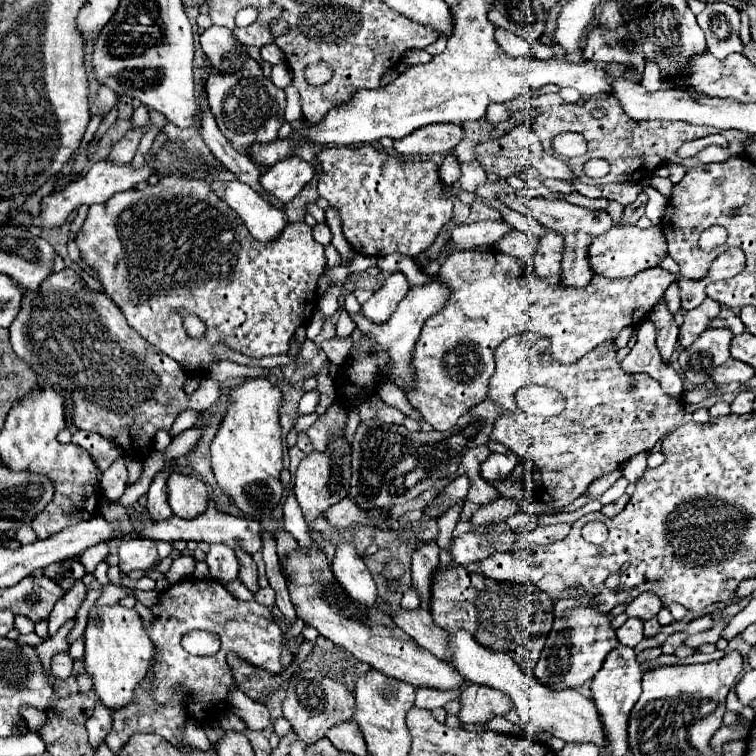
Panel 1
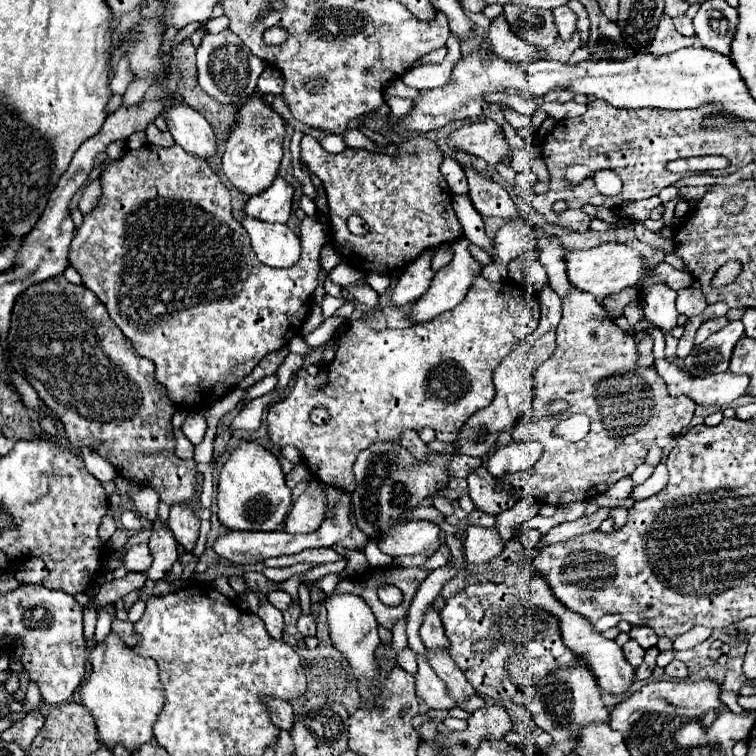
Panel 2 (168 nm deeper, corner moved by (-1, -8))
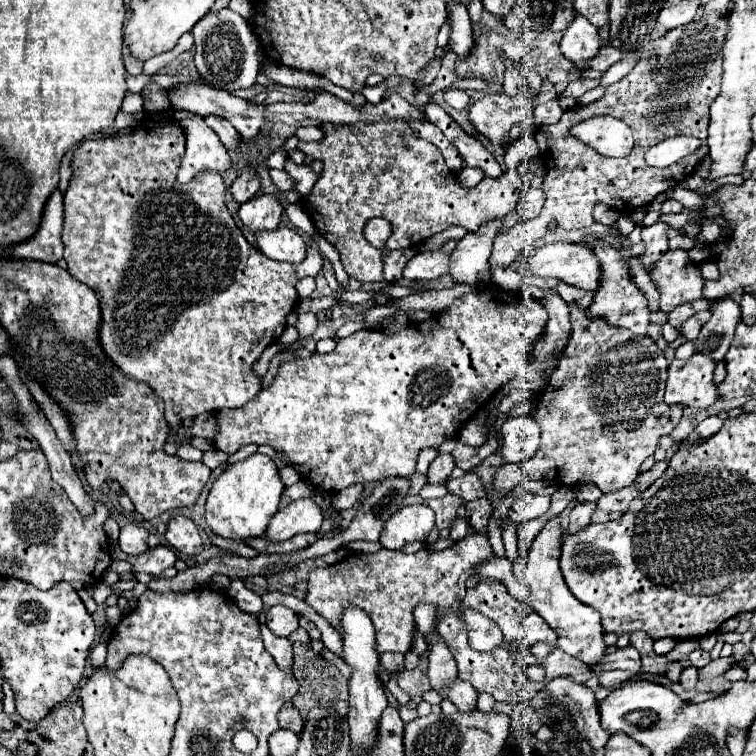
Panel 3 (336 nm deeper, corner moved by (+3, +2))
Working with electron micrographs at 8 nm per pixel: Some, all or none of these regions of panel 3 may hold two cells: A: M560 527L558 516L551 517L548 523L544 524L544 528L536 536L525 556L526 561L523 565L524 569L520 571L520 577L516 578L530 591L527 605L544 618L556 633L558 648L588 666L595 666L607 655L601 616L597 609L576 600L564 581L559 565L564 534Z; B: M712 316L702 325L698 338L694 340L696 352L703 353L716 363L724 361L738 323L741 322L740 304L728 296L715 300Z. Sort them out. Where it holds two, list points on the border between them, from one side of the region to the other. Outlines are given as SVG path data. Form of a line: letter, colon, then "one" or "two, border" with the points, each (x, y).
A: one
B: one

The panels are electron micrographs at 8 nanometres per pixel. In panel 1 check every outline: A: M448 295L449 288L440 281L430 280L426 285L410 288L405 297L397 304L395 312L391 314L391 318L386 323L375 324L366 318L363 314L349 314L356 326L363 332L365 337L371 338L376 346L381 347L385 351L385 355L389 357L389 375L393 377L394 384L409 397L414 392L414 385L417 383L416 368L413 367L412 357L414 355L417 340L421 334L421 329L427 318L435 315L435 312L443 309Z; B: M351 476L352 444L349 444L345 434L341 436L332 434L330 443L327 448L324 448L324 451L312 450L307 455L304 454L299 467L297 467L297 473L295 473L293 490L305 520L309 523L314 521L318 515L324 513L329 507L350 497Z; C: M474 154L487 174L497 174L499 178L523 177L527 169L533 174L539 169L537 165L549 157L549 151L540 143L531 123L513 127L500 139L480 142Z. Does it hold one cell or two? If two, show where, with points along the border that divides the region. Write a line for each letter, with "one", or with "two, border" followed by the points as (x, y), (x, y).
A: one
B: one
C: one

